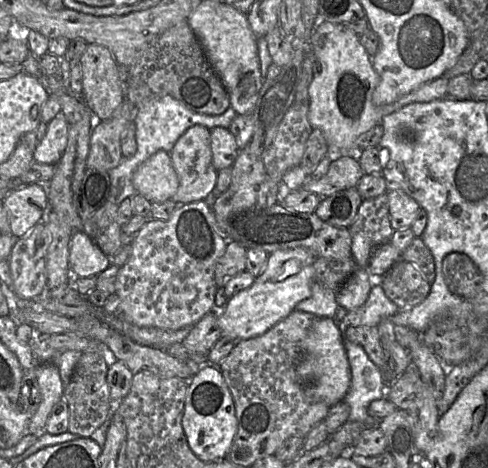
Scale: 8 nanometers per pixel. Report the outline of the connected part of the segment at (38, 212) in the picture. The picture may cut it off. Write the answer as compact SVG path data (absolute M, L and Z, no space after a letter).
M47 186L16 187L3 200L11 232L16 239L26 236L48 212Z

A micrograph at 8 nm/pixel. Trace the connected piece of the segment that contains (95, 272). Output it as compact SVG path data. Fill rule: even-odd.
M83 231L72 234L69 249L69 264L74 278L97 277L111 264L93 240Z

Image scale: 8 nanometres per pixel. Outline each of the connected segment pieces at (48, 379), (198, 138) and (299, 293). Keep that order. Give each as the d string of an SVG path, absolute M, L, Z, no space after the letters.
M35 360L35 374L41 402L29 422L29 435L41 435L46 432L46 420L53 406L63 398L63 384L55 362L38 363Z
M202 125L188 128L176 141L170 157L179 181L171 200L178 205L205 200L214 190L218 175L212 165L210 130Z
M298 247L276 250L268 255L266 267L248 289L229 299L218 314L222 337L235 341L247 340L265 334L288 317L302 300L311 296L311 284L315 278L316 258L306 249Z

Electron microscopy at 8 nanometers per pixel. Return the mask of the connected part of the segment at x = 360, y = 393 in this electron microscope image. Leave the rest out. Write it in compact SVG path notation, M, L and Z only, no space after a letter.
M338 307L334 320L337 321L340 329L351 370L351 384L344 398L350 407L348 421L379 426L381 420L373 419L368 413L368 408L372 401L385 397L387 381L364 349L346 338L348 326L344 324L343 319L347 313L346 309Z

